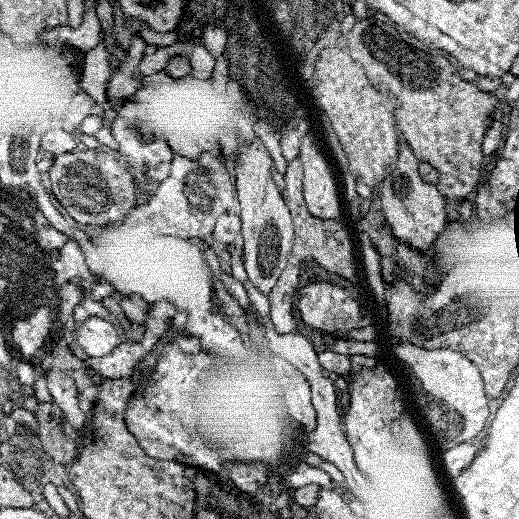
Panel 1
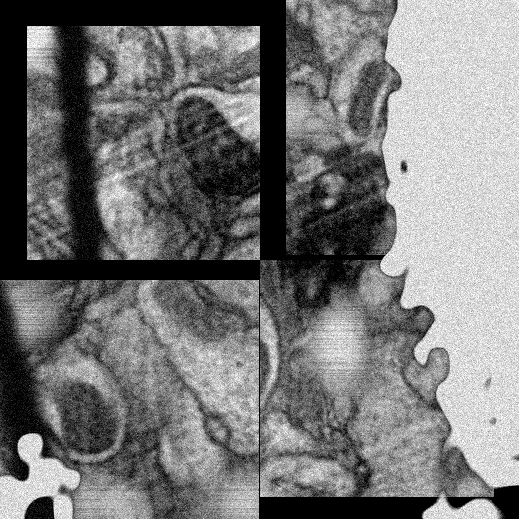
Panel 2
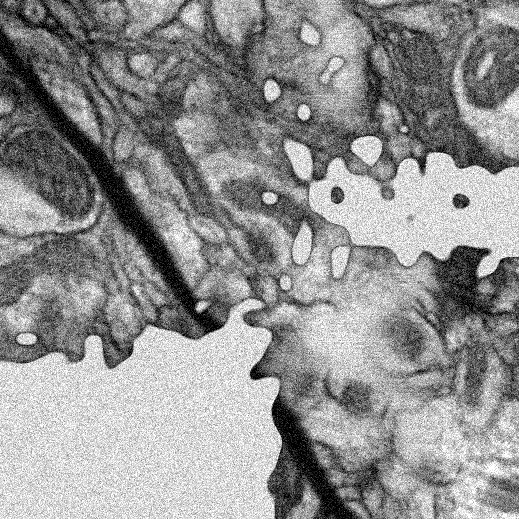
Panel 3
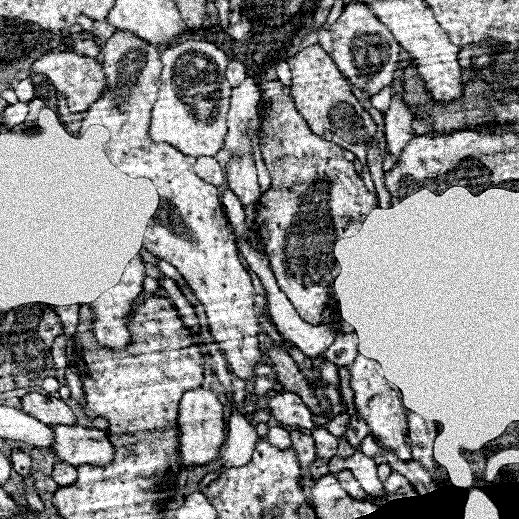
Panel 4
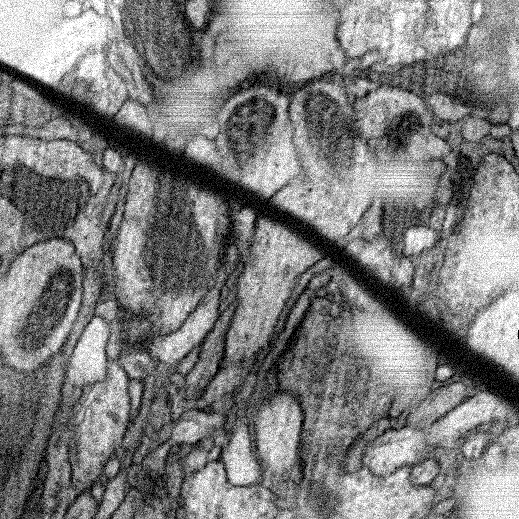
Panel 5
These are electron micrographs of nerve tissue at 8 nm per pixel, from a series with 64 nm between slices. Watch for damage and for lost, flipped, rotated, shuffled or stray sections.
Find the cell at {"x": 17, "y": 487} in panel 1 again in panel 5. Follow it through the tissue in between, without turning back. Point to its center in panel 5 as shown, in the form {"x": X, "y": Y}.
{"x": 442, "y": 400}

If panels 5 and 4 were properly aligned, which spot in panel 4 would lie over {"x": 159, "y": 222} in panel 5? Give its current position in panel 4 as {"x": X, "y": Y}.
{"x": 327, "y": 222}

